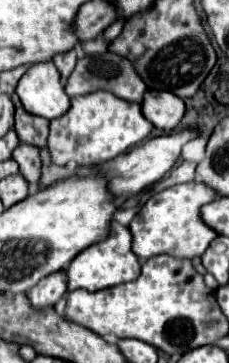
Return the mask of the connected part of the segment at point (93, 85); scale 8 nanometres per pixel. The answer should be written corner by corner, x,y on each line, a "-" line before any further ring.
102,53
102,55
84,55
78,59
76,63
76,69
72,71
68,83
66,83
66,93
70,97
76,97
76,95
86,95
86,93
92,93
92,91
98,91
98,89
104,89
104,91
110,91
114,93
116,97
122,97
126,101
136,101
140,103
142,101
142,95
146,93
146,83
138,77
138,73
134,71
132,63
116,53

